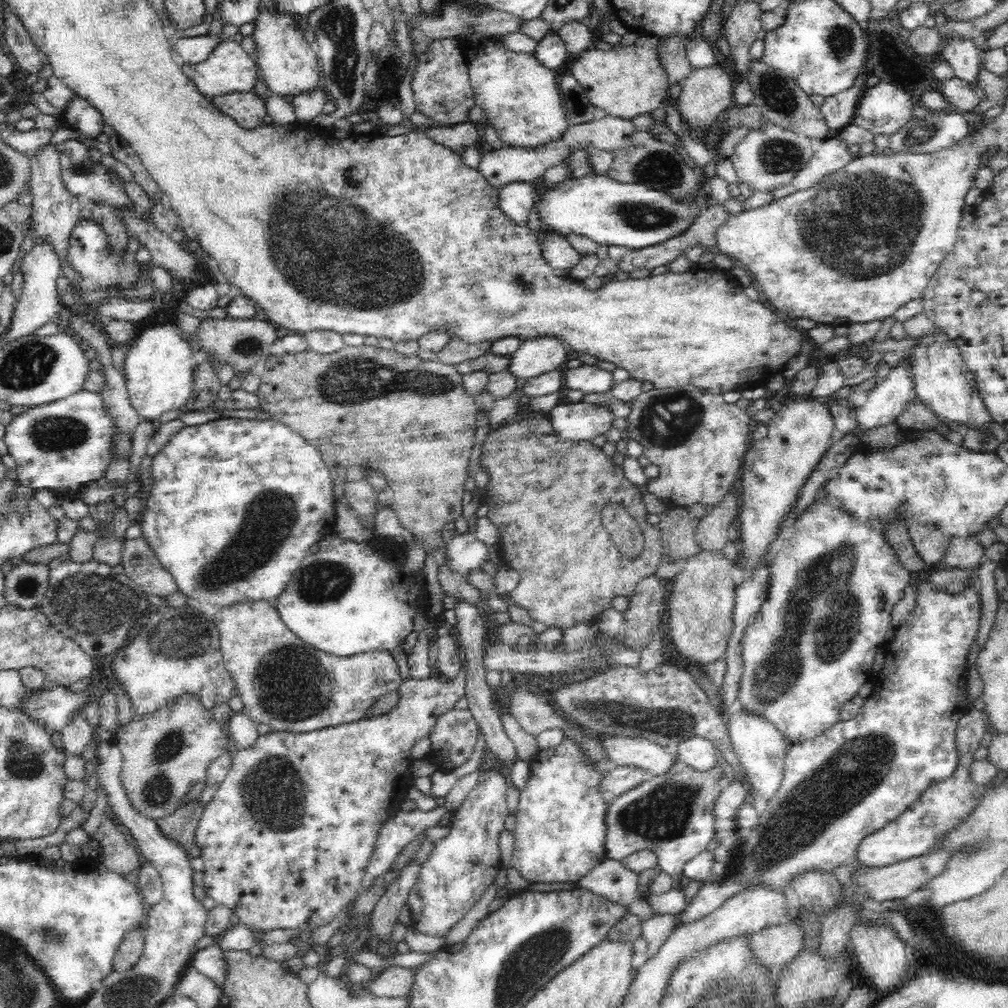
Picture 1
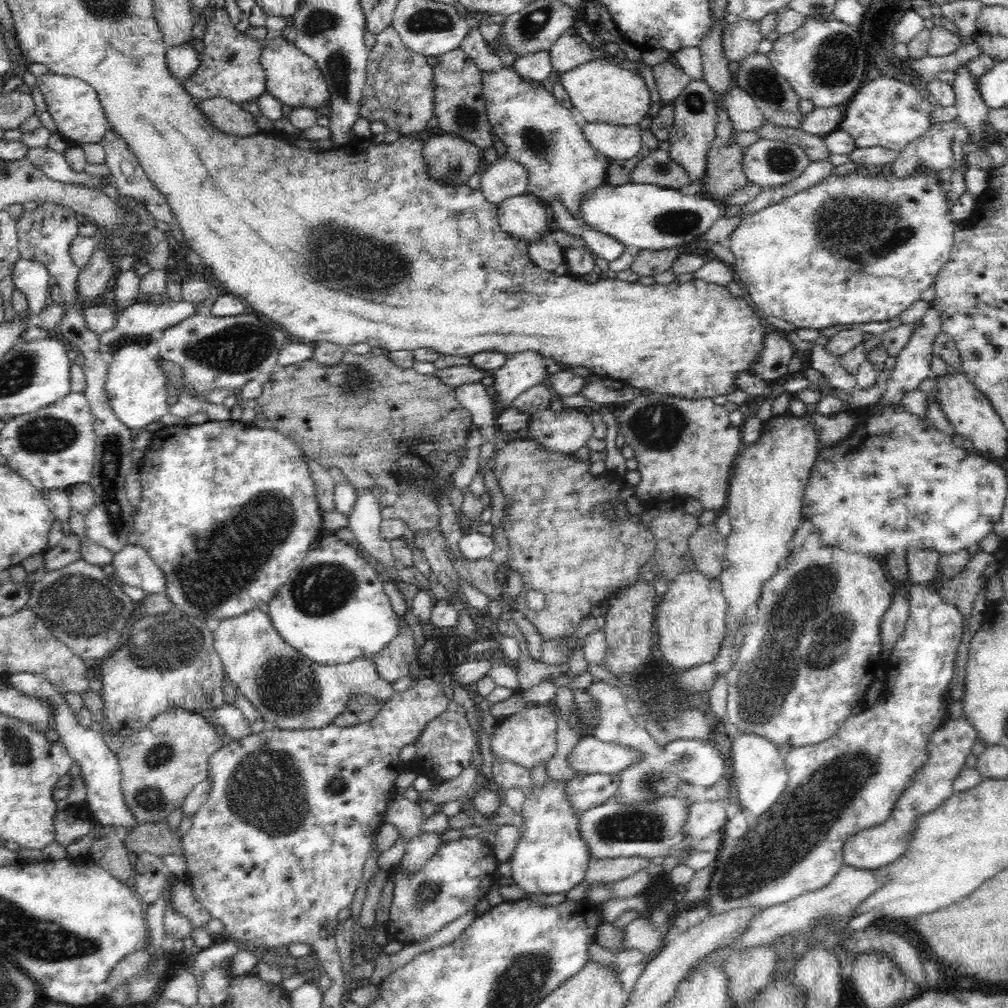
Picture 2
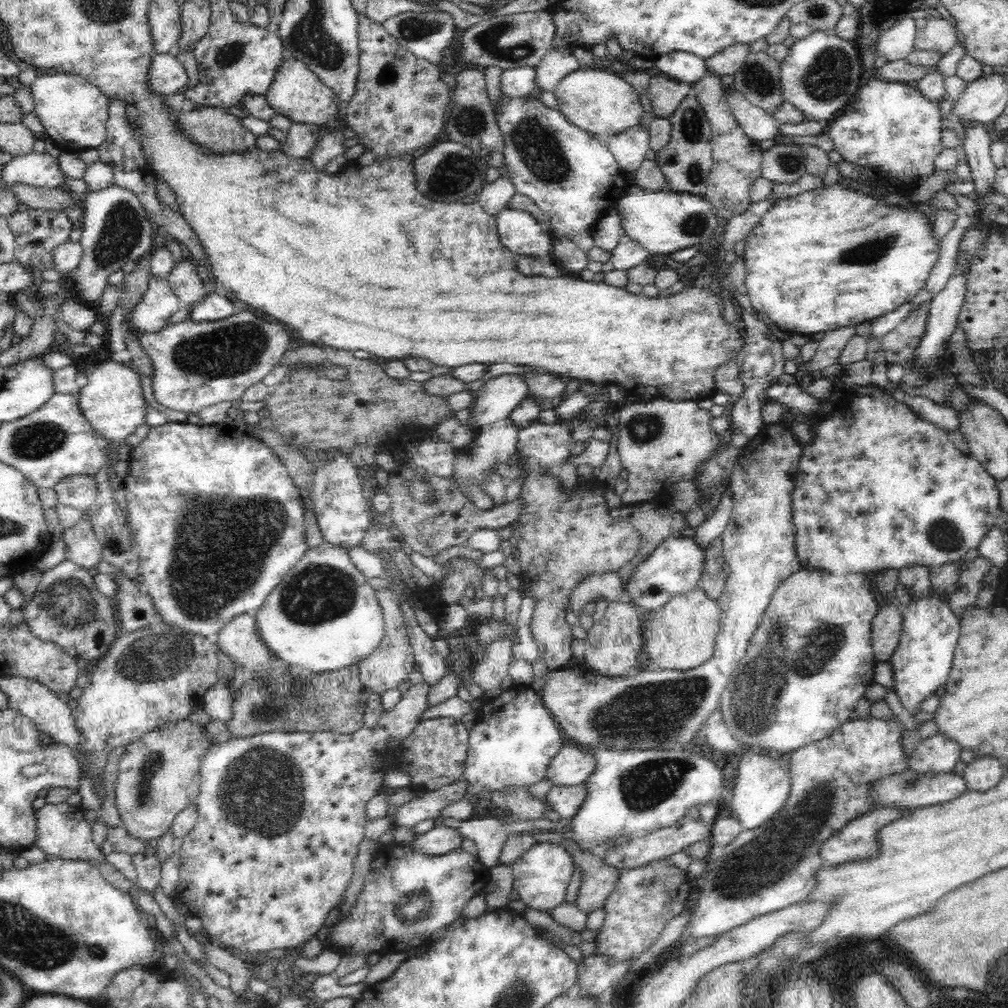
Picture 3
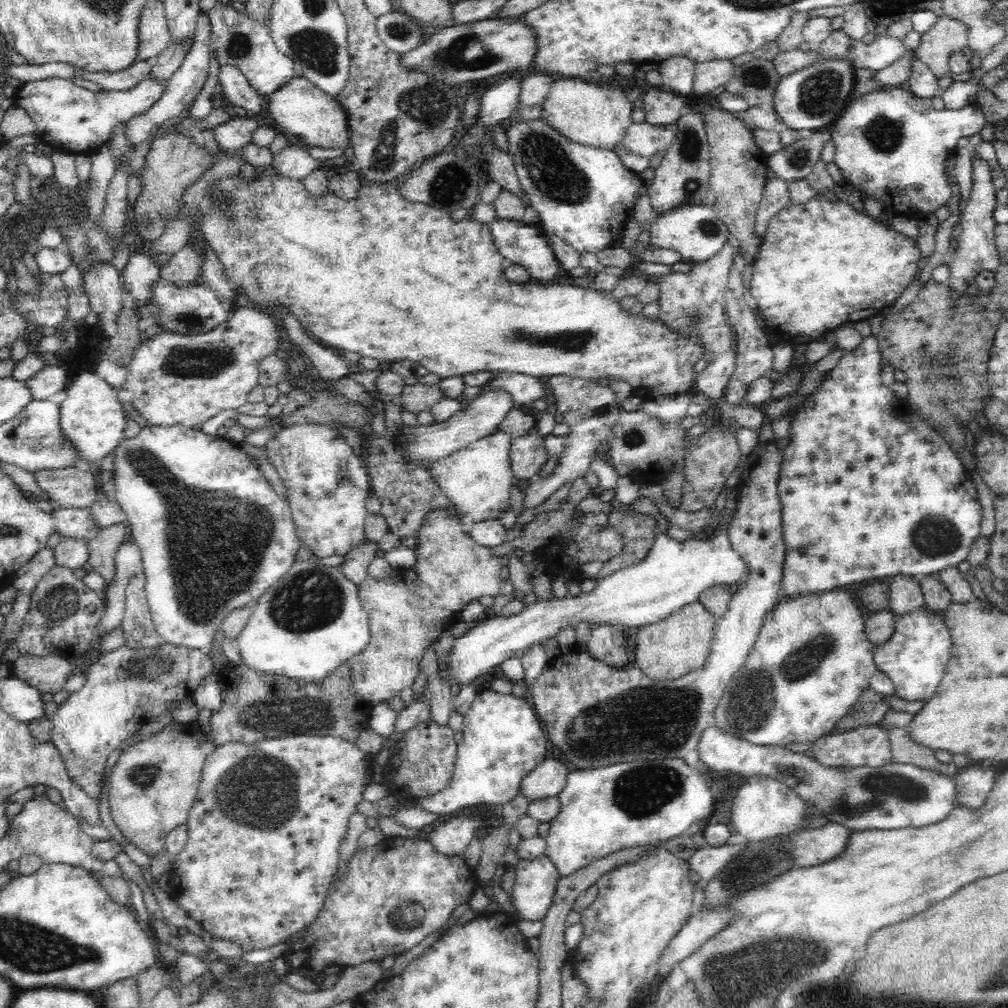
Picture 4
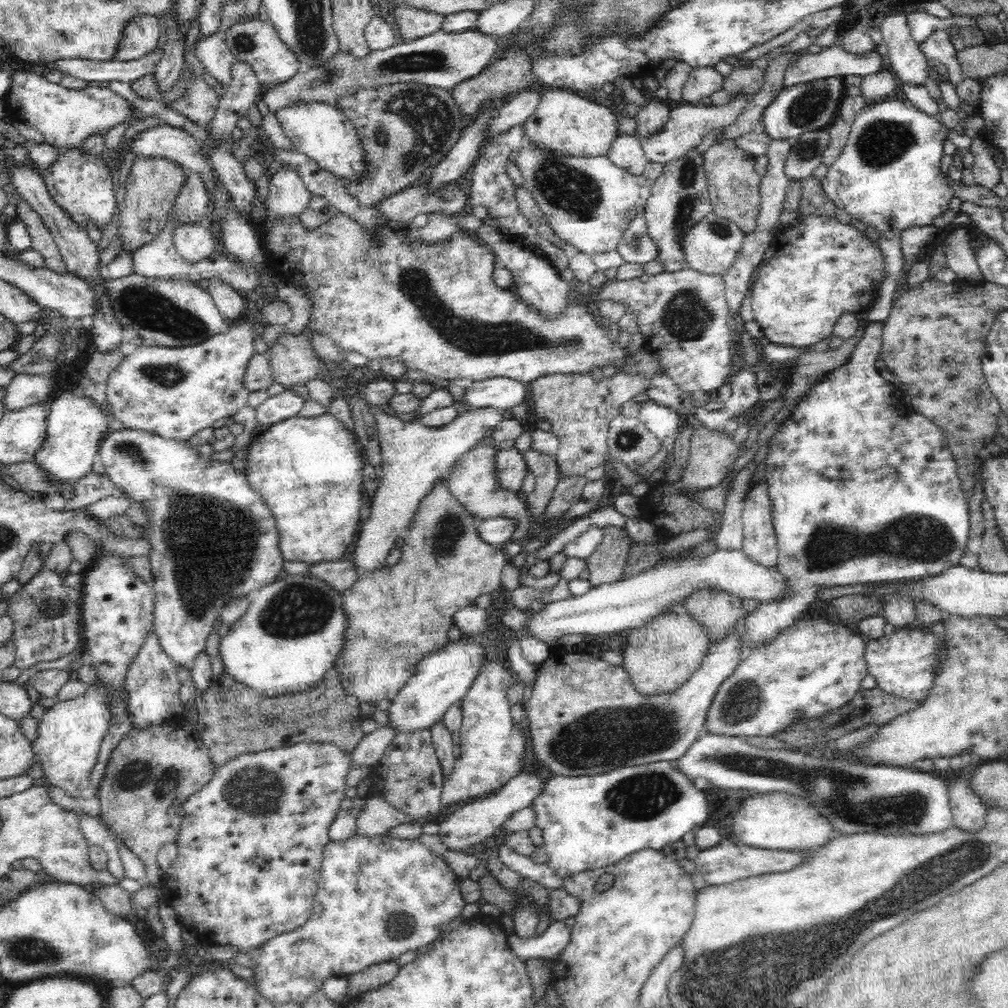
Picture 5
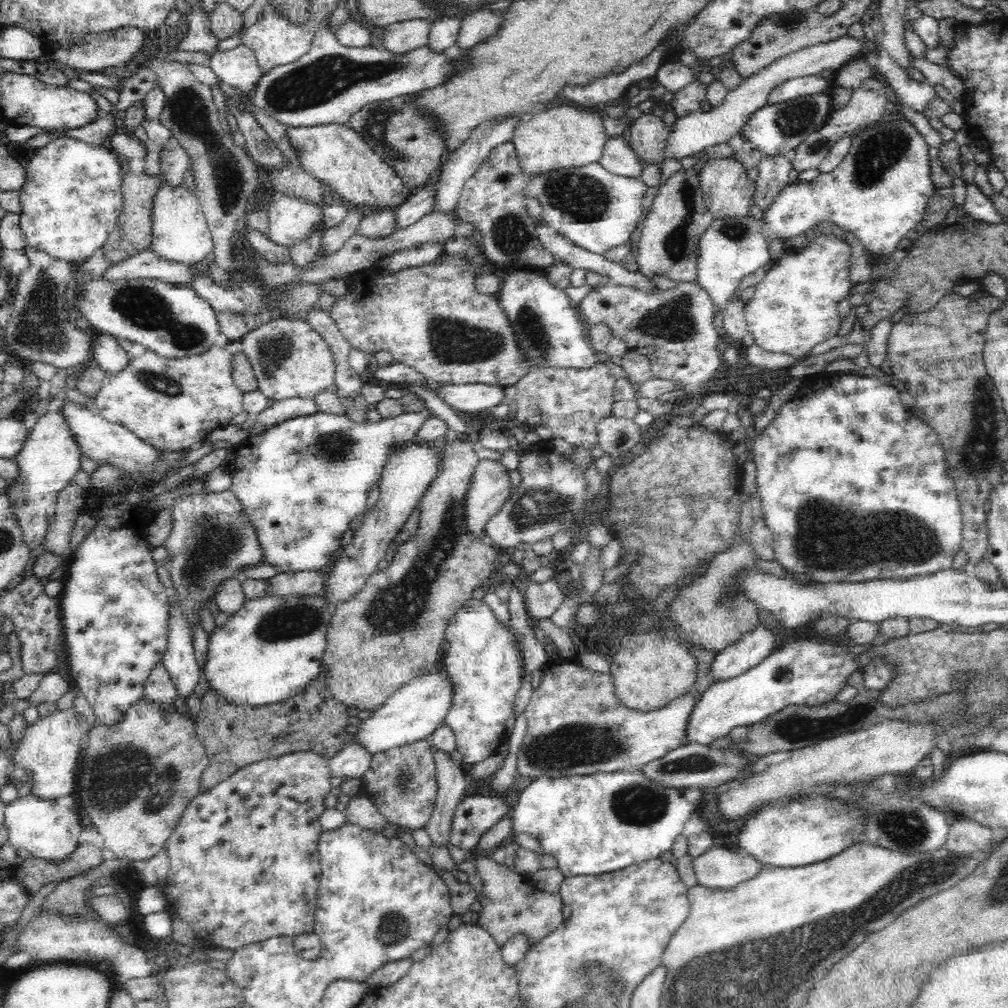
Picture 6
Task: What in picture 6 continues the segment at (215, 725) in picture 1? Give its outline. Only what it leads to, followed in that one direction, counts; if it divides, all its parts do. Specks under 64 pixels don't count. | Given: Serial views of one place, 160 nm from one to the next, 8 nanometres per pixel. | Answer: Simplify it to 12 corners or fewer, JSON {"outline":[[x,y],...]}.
{"outline":[[144,698],[88,731],[76,809],[130,862],[165,846],[209,763]]}

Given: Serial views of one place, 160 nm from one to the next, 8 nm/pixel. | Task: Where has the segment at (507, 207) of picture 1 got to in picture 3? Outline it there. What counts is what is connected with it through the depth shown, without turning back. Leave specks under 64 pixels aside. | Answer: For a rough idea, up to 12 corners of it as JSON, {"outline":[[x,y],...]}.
{"outline":[[507,208],[496,216],[502,246],[551,258],[554,237],[538,218]]}

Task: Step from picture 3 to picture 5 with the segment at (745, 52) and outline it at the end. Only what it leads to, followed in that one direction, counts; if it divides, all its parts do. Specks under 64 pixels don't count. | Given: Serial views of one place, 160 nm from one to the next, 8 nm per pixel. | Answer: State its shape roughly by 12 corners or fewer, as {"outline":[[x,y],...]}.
{"outline":[[713,66],[693,68],[682,90],[682,102],[700,105],[723,89]]}

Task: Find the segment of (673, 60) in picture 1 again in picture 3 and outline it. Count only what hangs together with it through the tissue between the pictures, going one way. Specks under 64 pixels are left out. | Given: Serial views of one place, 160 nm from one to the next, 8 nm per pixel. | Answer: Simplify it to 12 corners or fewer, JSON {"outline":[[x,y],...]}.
{"outline":[[654,72],[647,92],[652,114],[670,119],[692,84]]}

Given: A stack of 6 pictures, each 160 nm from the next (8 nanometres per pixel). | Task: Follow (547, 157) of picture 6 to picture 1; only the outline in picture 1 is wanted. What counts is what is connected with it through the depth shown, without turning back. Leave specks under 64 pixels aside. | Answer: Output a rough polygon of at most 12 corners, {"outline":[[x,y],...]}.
{"outline":[[657,36],[588,49],[570,75],[590,105],[631,120],[670,88]]}

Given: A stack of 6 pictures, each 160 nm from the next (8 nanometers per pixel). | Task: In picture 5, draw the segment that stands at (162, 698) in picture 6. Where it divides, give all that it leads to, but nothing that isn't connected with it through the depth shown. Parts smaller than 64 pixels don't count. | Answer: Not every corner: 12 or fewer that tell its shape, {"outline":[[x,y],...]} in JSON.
{"outline":[[155,632],[128,668],[131,723],[166,722],[185,708],[173,660]]}

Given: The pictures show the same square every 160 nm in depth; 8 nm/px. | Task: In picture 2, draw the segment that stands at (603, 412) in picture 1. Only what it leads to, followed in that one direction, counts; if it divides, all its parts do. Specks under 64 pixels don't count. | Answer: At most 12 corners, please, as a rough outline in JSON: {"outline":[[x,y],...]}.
{"outline":[[589,411],[530,415],[528,436],[548,452],[577,452],[593,435]]}

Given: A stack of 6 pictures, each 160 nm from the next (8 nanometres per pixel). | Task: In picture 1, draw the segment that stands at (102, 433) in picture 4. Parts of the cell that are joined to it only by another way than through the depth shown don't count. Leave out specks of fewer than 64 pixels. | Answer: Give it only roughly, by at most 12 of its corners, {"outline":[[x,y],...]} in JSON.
{"outline":[[176,324],[142,331],[123,363],[130,404],[154,422],[192,394]]}

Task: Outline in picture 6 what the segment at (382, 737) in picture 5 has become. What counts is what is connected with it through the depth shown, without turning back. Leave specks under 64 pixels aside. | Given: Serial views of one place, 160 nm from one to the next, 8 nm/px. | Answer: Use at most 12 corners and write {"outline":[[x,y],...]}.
{"outline":[[352,742],[327,765],[331,776],[360,779],[373,755]]}

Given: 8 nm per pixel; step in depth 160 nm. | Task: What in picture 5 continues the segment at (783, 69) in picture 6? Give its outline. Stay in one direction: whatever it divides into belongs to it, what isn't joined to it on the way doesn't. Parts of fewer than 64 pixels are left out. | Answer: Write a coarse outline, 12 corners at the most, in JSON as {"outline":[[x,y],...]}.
{"outline":[[753,94],[726,106],[678,104],[662,132],[638,137],[645,158],[666,164],[737,122]]}

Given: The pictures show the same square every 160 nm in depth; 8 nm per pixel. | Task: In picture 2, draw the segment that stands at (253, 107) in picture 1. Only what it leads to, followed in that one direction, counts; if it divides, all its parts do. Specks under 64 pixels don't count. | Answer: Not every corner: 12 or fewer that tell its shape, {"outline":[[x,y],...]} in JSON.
{"outline":[[230,99],[199,103],[200,113],[234,137],[258,132],[256,116]]}

